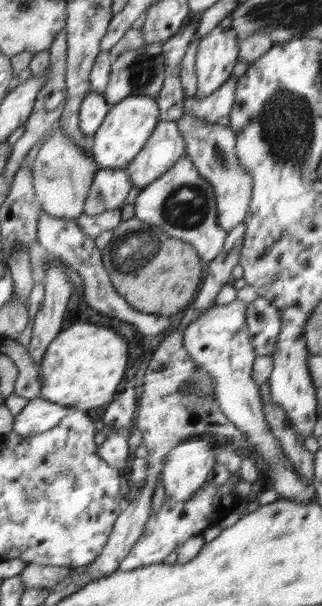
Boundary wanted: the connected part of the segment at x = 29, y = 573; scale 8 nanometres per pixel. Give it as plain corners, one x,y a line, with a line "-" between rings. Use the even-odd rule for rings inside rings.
27,563
27,566
20,572
22,581
27,589
48,589
53,590
58,584
65,582
70,576
70,567
41,566
40,564

